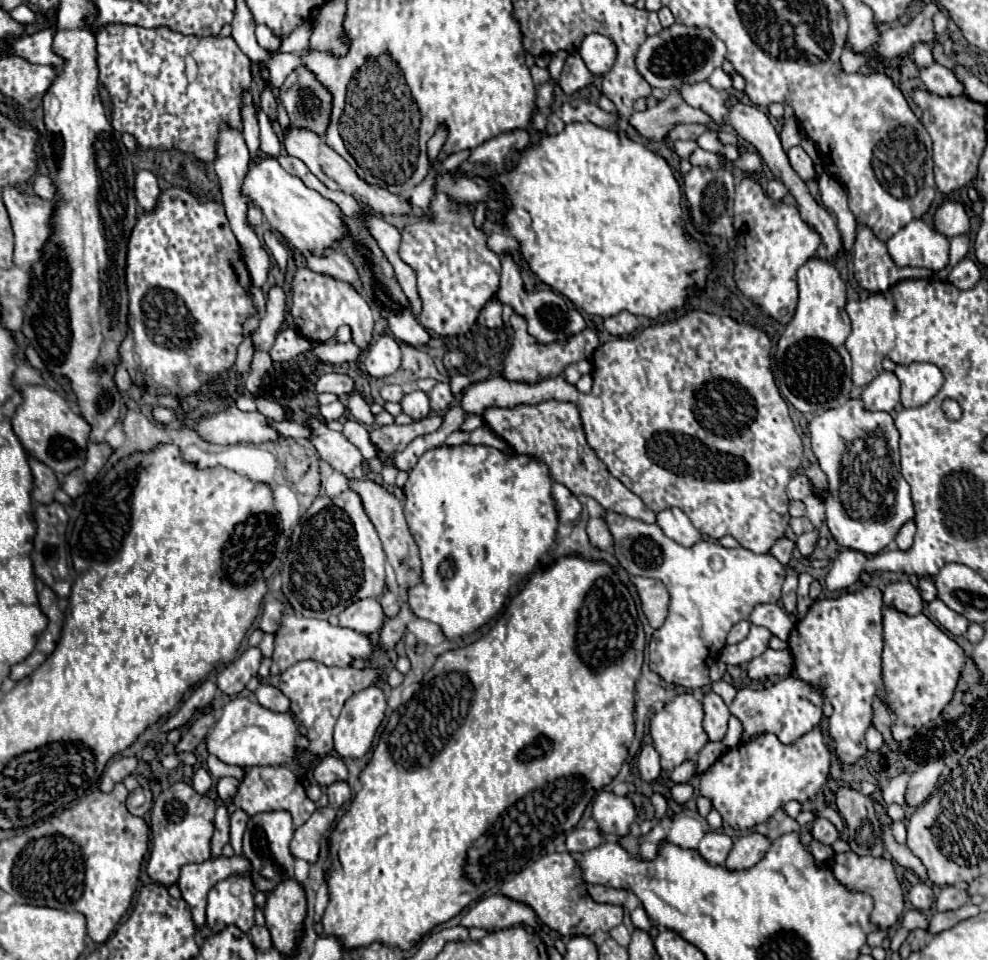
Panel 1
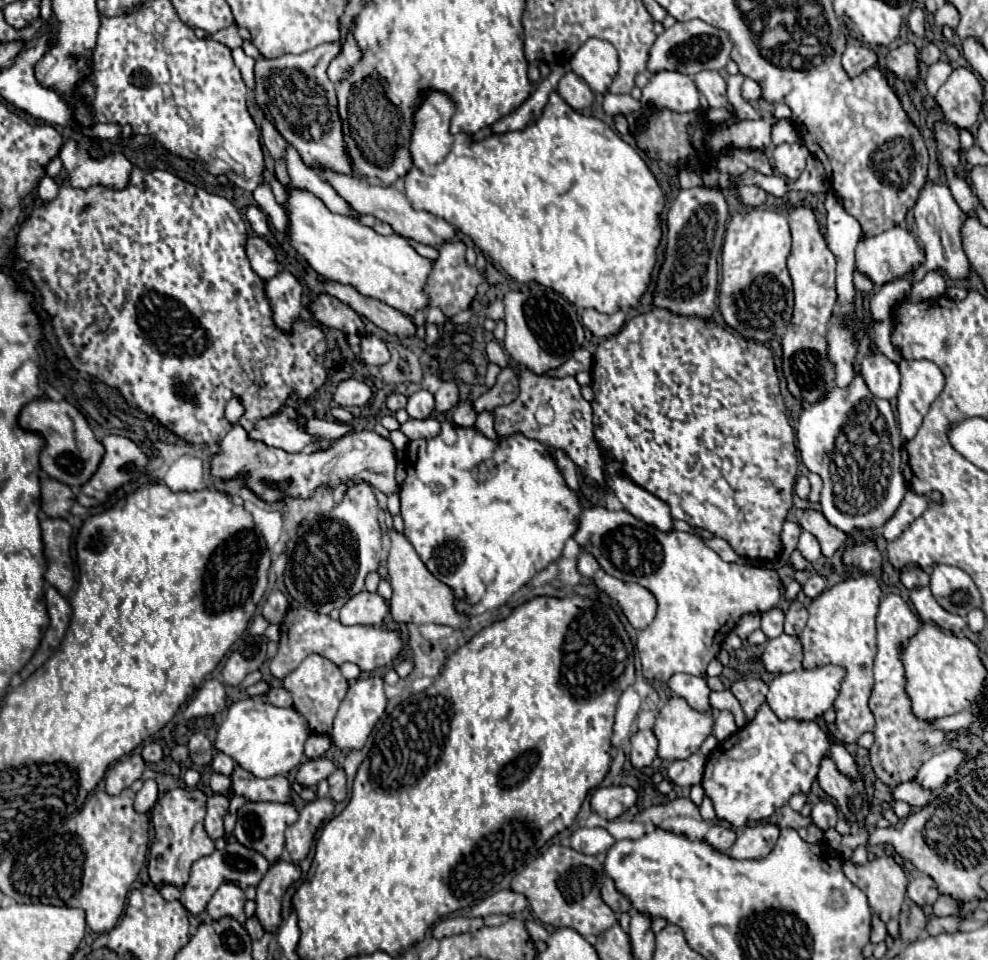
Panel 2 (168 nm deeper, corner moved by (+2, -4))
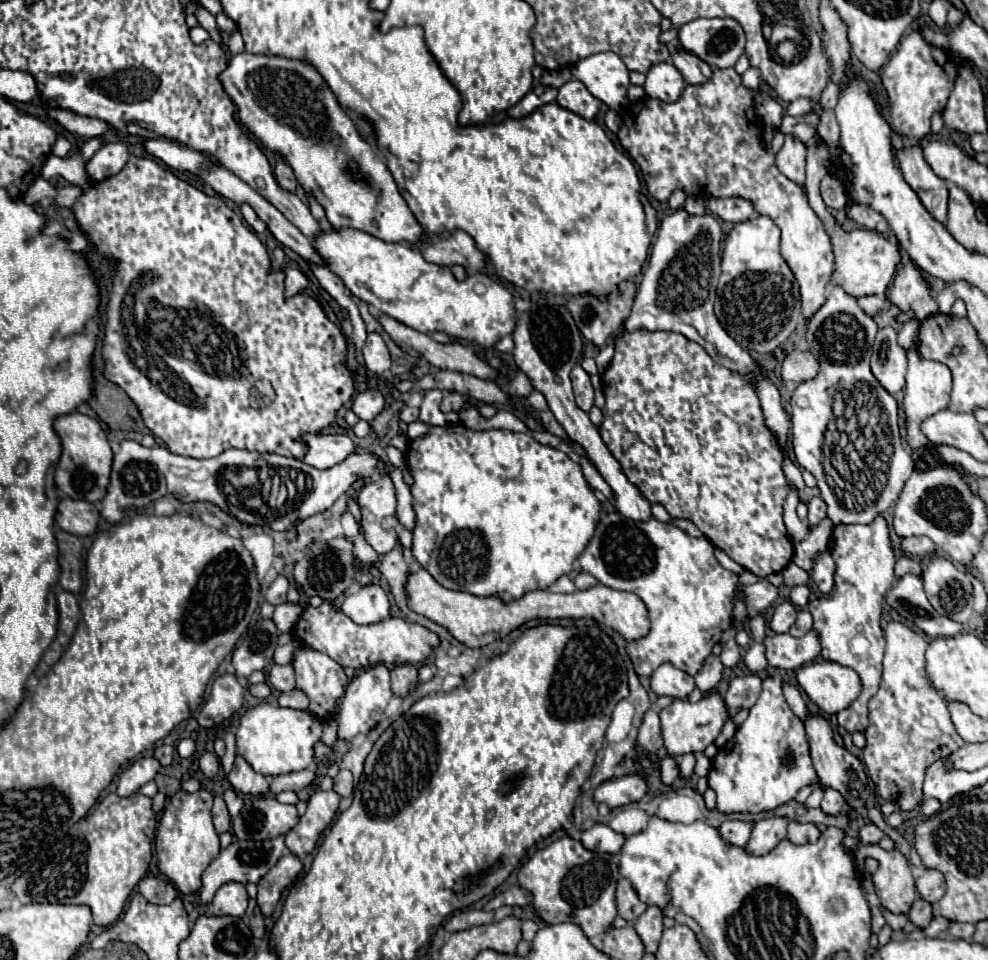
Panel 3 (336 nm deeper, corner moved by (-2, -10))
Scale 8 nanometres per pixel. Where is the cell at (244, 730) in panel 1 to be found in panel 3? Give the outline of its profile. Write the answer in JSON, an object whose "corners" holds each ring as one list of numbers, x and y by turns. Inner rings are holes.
{"corners":[[269,703,251,707,237,727,237,753,261,775,273,777,303,771,313,763,313,747,321,739,321,721,309,711,283,709]]}

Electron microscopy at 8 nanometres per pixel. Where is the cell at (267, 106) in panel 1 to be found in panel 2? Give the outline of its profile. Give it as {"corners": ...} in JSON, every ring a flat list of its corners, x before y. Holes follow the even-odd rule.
{"corners":[[263,119,261,123,261,137,263,137,263,143,267,147,267,151,271,153,273,159,279,159,285,155,285,147,287,147,287,141,283,139,283,135,271,125,271,121]]}

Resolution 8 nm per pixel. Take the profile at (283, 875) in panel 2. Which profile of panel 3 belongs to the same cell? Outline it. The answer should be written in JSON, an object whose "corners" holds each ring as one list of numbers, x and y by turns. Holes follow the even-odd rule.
{"corners":[[289,853,289,855,283,855,267,875,263,875,263,879,257,883,257,887,259,887,257,903,263,911,263,915,273,913,277,901,281,899,283,889,287,889,301,871,303,871,303,865,301,865,299,857]]}

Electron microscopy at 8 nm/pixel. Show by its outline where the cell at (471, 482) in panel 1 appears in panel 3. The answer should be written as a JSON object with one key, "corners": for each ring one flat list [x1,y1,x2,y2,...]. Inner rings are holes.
{"corners":[[463,423,447,425,447,427,433,427,425,437,411,441,409,455,407,455,407,467,413,475,415,483,411,487,413,495,413,507,417,513,417,525,413,531,413,555,425,567,433,579,449,589,455,591,467,591,477,597,499,597,503,601,513,601,523,597,529,591,535,589,547,589,551,587,561,575,569,575,573,571,573,561,585,551,587,543,591,541,591,535,595,533,595,527,599,523,601,515,601,503,593,495,593,489,589,487,581,465,573,461,567,453,537,443,531,435,525,433,513,433,503,429,489,429,489,431,473,431,467,429]]}

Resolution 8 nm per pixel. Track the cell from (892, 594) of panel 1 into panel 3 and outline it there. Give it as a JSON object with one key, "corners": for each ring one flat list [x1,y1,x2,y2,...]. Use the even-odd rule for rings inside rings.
{"corners":[[891,621,885,629,885,641,887,641,887,645,885,645,885,659,883,659,883,679,881,679,879,691,869,699,869,725,865,729,867,745,863,747,863,761,869,771,869,777,873,779,875,787,877,787,877,795,885,801,899,805,899,809,903,809,903,811,913,811,923,801,921,787,923,787,923,779,925,779,925,769,935,759,945,757,945,755,953,753,955,749,963,747,965,741,957,735,957,731,949,719,947,703,943,701,939,691,935,691,935,687,931,687,931,683,927,679,925,649,929,643,925,641,925,637,915,633,905,623]]}

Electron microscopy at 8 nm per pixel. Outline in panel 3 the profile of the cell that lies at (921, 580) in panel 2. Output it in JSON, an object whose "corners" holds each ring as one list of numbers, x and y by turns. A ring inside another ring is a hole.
{"corners":[[903,555,903,557,901,557,901,559,897,559,897,563,895,563,895,577,899,579,899,577,901,577,901,575,905,575,905,573,921,575,921,563,917,563,915,559,911,559,911,557]]}

